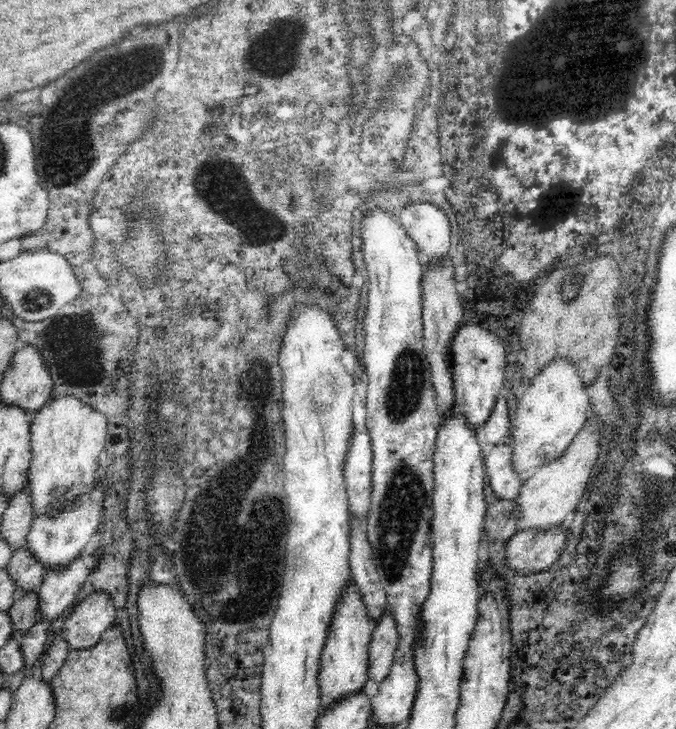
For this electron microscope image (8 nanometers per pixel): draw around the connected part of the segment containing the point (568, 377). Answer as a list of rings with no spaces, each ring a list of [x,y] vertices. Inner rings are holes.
[[[555,358],[531,382],[517,403],[508,442],[512,447],[511,464],[516,472],[529,475],[542,465],[562,456],[582,431],[590,412],[589,387],[582,384],[578,364],[570,358]]]

